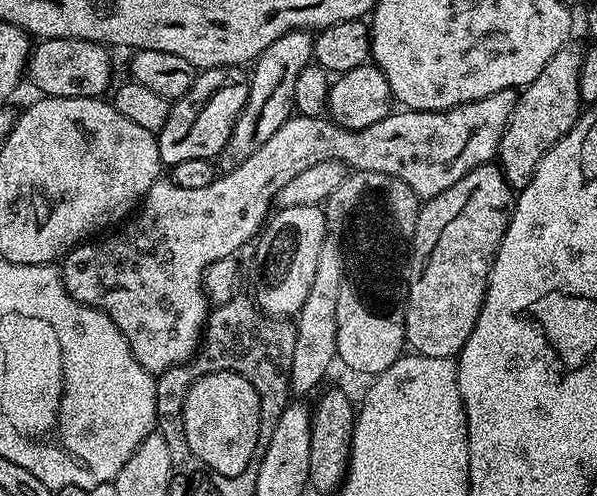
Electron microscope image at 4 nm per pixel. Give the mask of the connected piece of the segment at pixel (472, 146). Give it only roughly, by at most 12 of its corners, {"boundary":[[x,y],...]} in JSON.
{"boundary":[[509,88],[364,130],[291,115],[200,190],[150,187],[62,257],[152,374],[187,363],[208,266],[339,160],[423,201],[497,157]]}

